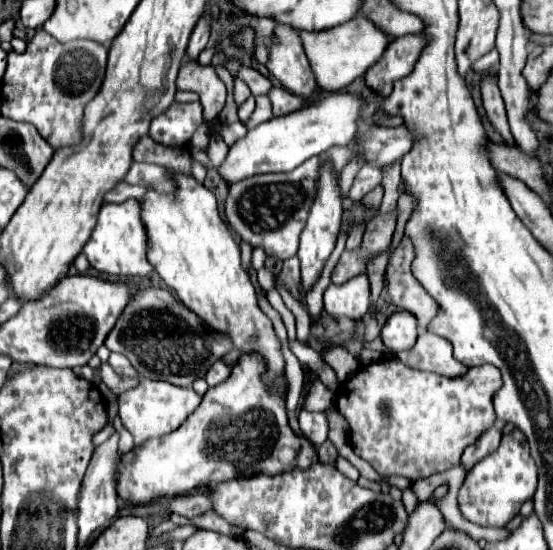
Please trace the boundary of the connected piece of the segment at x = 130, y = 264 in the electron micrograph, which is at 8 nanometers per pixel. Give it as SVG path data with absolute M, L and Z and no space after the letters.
M127 200L121 204L103 204L99 210L97 226L83 246L83 254L87 256L89 264L105 274L115 276L145 276L153 272L147 256L147 236L143 232L143 222L139 220L139 202Z

